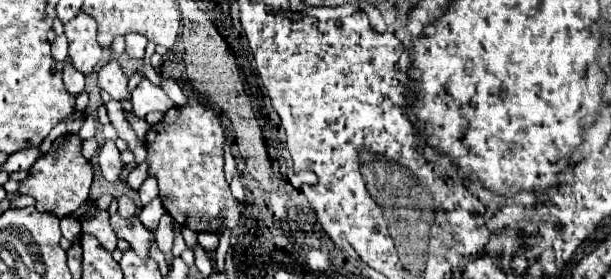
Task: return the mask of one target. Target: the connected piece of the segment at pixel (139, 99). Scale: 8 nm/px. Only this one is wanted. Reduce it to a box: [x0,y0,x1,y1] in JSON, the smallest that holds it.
[131,78,175,118]

